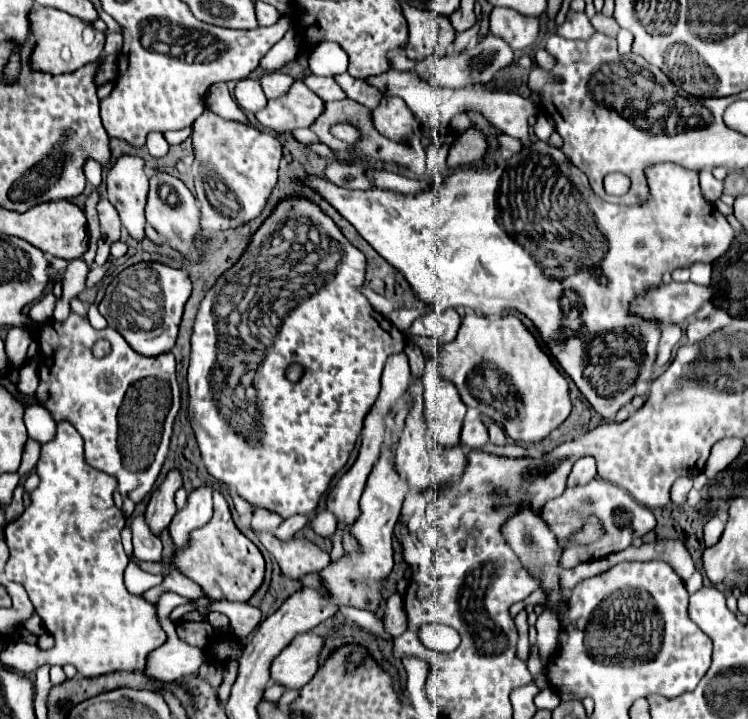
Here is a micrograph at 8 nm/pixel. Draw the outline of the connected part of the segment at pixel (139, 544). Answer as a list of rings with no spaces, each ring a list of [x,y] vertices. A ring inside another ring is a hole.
[[[144,514],[130,516],[130,530],[132,530],[132,542],[134,542],[134,556],[140,560],[154,560],[162,554],[162,542],[152,530],[148,530],[148,524],[144,522]]]

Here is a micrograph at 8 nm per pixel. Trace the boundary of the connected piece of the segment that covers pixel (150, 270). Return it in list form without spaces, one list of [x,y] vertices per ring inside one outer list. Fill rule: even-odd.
[[[140,262],[122,270],[106,288],[98,312],[108,320],[108,326],[118,330],[122,338],[142,356],[154,358],[174,348],[184,304],[192,284],[186,270],[176,270],[158,262]]]

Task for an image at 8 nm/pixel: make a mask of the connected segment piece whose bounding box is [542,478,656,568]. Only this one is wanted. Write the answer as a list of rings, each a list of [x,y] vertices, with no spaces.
[[[594,478],[586,486],[566,488],[560,498],[550,500],[542,508],[542,514],[544,514],[544,522],[548,522],[548,526],[552,526],[552,532],[556,534],[556,538],[560,542],[564,542],[576,528],[580,528],[590,514],[596,514],[606,528],[606,534],[604,534],[602,540],[598,540],[590,546],[570,546],[570,548],[566,548],[562,558],[560,558],[562,568],[574,568],[574,566],[578,566],[582,562],[588,562],[592,558],[604,558],[612,552],[620,552],[626,546],[630,546],[630,542],[634,538],[644,536],[646,532],[654,530],[654,526],[656,526],[656,518],[650,512],[650,508],[638,504],[626,490],[620,490],[616,484],[598,480],[598,478]]]

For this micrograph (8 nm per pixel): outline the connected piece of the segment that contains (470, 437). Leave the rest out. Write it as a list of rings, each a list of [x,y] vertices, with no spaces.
[[[466,420],[460,434],[460,446],[464,448],[482,448],[488,442],[488,430],[482,420]]]

